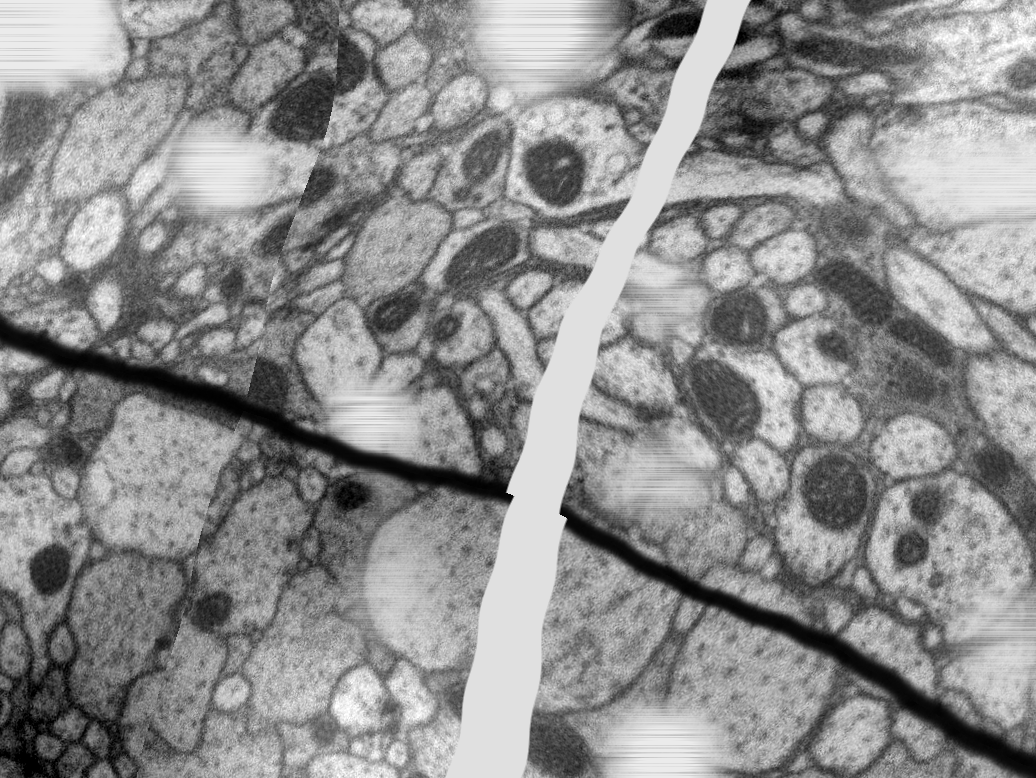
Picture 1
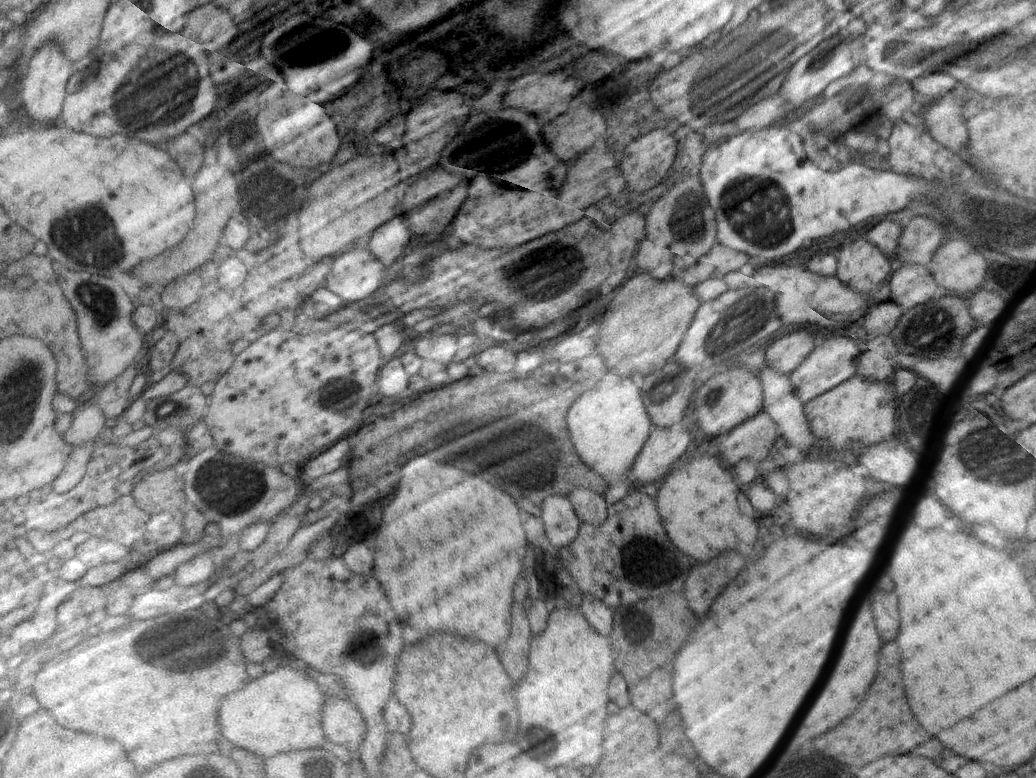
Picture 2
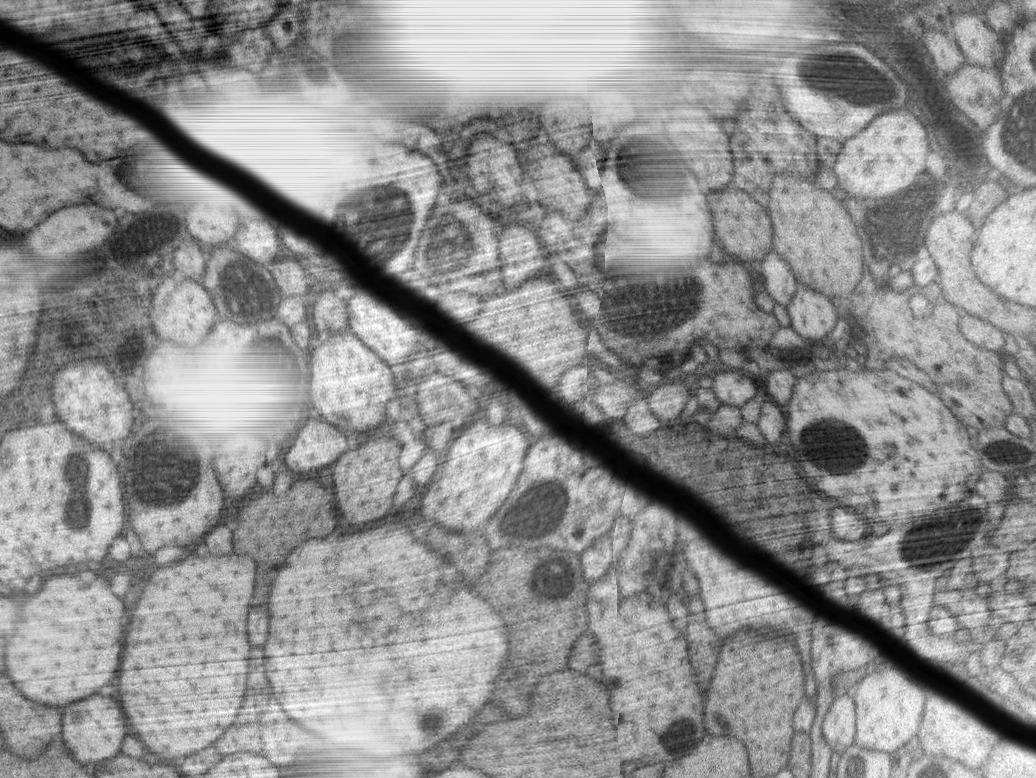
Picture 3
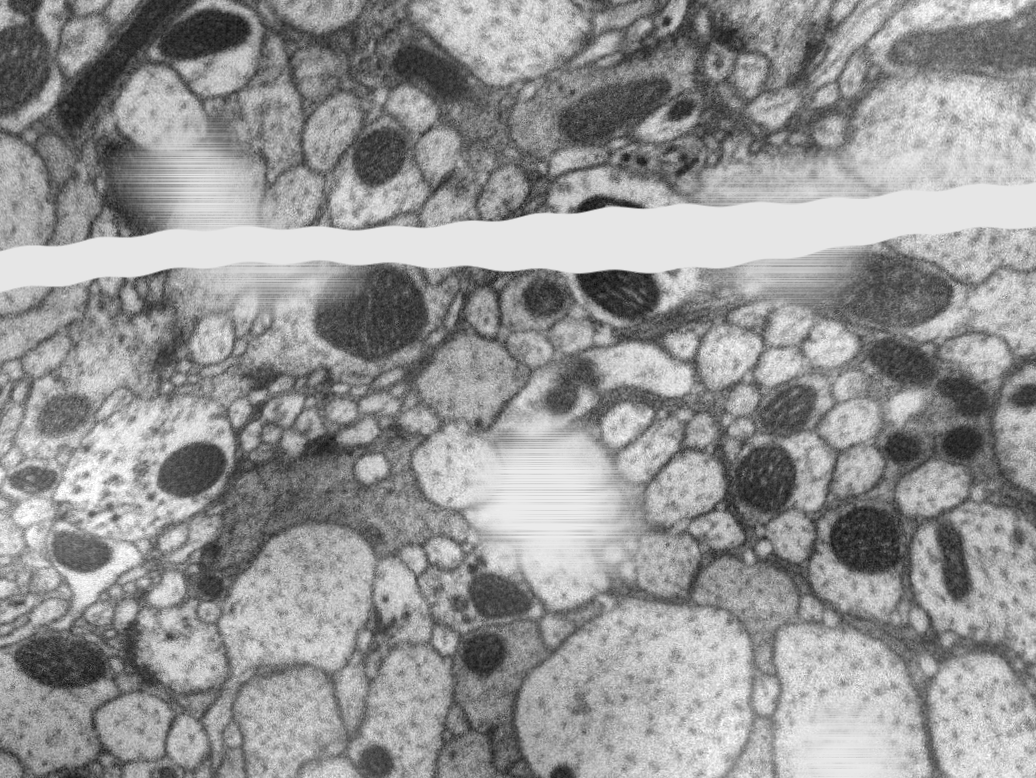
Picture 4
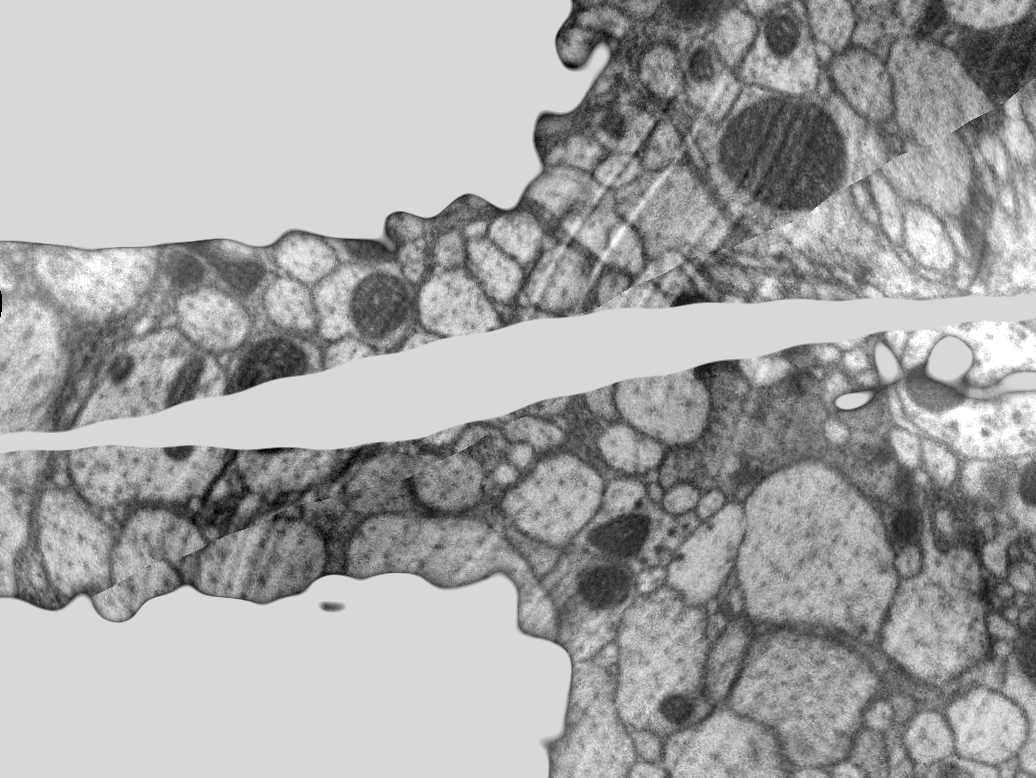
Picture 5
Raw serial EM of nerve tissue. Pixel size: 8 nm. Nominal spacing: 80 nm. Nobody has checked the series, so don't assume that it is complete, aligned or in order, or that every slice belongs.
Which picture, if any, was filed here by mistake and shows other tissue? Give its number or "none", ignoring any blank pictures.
none

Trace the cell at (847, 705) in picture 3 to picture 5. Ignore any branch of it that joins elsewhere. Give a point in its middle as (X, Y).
(926, 739)

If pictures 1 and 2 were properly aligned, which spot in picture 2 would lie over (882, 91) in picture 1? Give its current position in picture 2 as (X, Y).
(962, 90)

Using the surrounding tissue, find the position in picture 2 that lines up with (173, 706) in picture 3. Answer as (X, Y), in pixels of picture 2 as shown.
(1002, 713)

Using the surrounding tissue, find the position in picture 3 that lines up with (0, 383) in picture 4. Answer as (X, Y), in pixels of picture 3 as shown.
(1027, 358)

